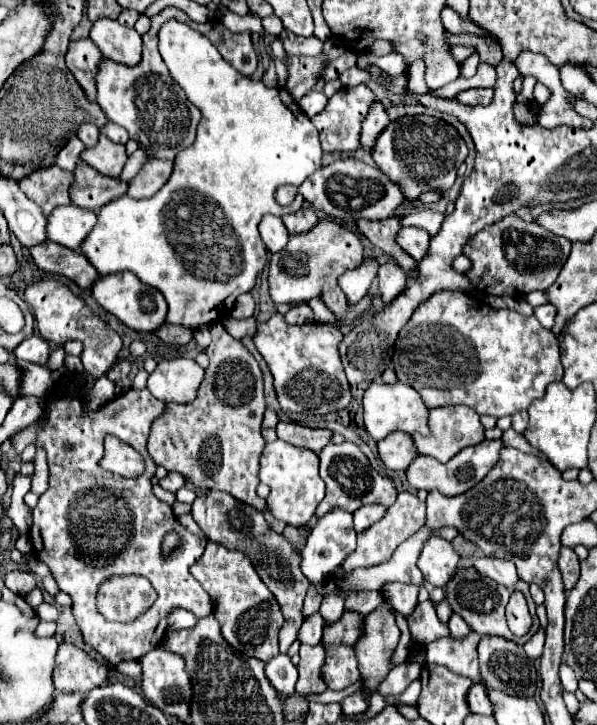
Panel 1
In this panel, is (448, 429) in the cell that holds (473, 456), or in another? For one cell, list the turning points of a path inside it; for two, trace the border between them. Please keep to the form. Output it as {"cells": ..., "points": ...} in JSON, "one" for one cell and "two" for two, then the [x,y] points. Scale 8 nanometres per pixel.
{"cells":"two","points":[[418,454],[432,456],[434,459],[439,460],[439,462],[447,463],[461,452],[463,448],[480,444],[484,440]]}

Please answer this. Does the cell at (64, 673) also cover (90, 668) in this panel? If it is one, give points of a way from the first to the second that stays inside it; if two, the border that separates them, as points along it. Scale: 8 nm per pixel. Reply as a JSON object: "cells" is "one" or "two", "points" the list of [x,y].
{"cells":"one","points":[[75,664]]}

